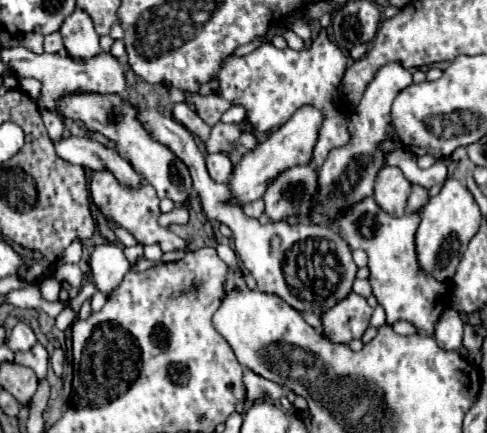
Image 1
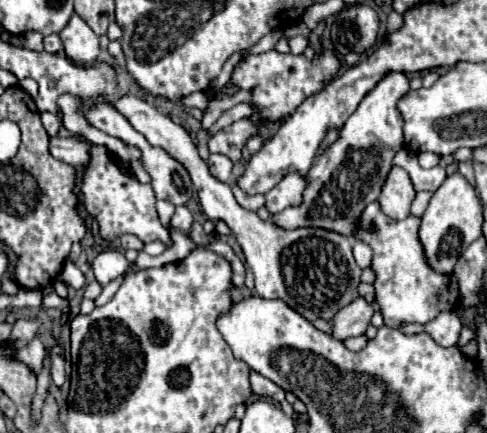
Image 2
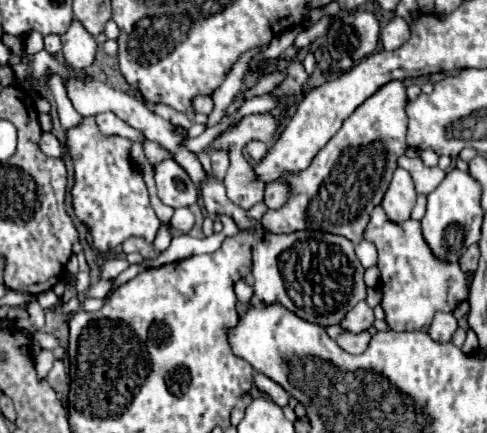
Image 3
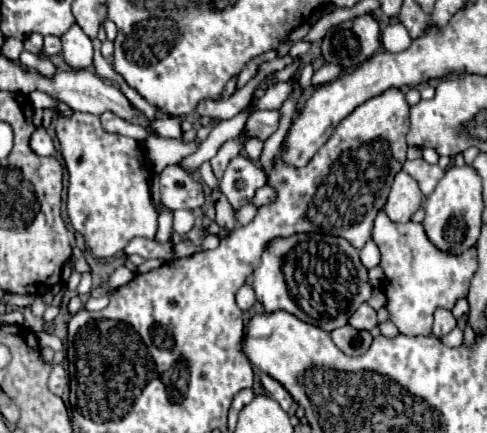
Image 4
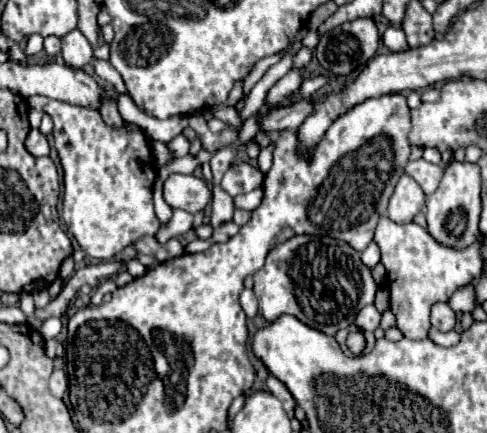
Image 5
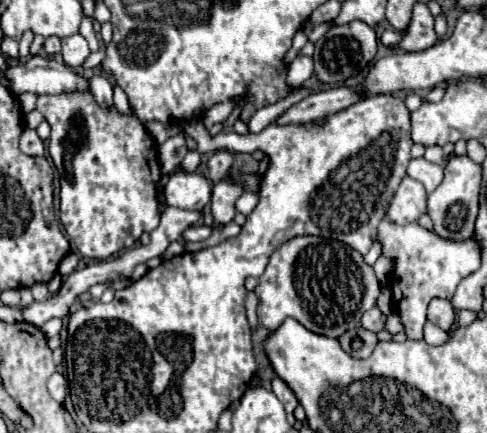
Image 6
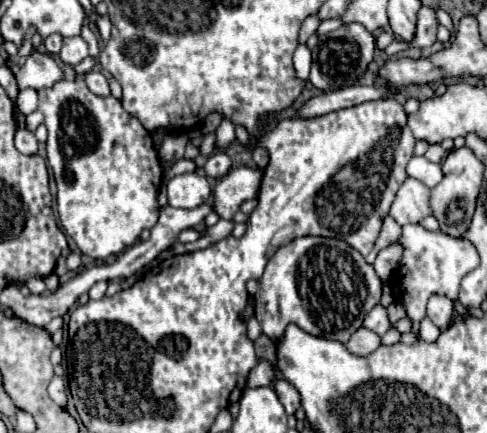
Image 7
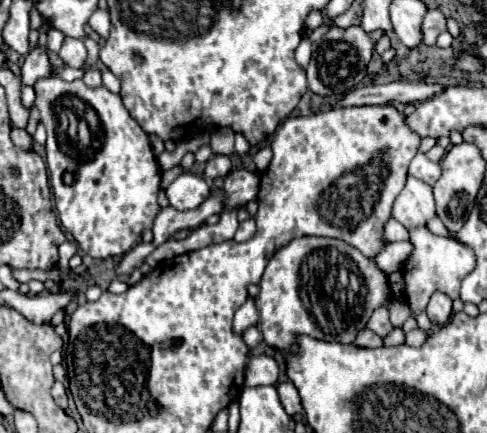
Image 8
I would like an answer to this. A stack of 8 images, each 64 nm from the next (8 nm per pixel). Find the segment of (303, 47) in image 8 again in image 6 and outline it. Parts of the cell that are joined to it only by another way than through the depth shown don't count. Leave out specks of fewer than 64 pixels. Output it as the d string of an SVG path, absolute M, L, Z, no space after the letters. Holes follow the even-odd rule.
M298 54L298 56L292 60L292 64L290 64L286 82L288 82L292 88L300 88L302 82L306 82L310 76L312 76L312 58L310 58L310 56L304 56L304 54Z

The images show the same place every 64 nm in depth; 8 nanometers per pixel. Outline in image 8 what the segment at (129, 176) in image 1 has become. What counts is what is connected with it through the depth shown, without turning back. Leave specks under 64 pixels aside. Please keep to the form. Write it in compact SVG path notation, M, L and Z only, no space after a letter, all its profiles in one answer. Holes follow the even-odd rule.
M12 128L10 138L20 148L32 148L32 136L26 130L22 130L22 128Z

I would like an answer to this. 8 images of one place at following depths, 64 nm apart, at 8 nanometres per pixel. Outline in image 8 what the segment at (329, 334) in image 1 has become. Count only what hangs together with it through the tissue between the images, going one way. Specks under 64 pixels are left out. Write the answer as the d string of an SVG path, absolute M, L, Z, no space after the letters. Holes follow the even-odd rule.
M378 308L378 310L372 314L372 318L370 318L370 322L368 322L368 328L370 328L372 332L376 332L380 338L386 338L386 336L394 330L394 326L390 324L390 318L388 318L388 308Z

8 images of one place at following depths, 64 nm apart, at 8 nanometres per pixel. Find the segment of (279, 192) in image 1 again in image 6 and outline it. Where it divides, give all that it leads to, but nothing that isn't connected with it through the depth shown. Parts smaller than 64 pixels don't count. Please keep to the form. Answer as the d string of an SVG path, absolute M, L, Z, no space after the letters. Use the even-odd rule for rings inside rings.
M242 194L236 202L236 210L248 216L256 208L256 204L258 204L258 194Z

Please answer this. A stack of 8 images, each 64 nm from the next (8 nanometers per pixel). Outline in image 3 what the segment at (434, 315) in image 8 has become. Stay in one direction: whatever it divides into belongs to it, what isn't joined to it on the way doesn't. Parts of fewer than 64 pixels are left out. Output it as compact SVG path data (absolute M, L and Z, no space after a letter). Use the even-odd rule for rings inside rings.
M438 312L434 316L434 322L432 322L428 334L436 342L450 342L452 332L456 332L456 328L458 328L458 324L456 324L454 314L450 314L450 312Z

